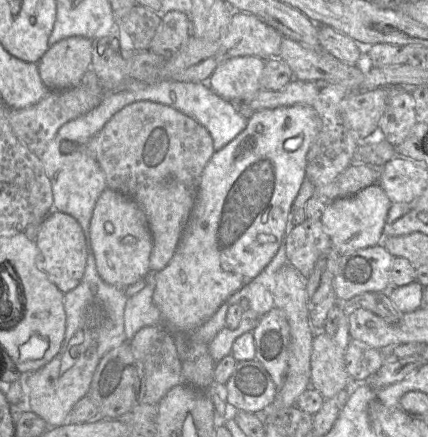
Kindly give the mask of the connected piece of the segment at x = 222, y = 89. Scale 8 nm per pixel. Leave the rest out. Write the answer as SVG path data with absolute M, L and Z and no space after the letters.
M256 56L230 58L214 70L207 84L221 98L242 103L262 90L260 79L264 67L265 60Z

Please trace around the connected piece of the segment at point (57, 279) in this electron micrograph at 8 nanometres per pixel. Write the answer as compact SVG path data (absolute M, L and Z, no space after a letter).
M52 210L42 220L34 241L41 256L41 269L49 280L64 294L74 289L83 277L87 261L85 234L78 221L71 215Z

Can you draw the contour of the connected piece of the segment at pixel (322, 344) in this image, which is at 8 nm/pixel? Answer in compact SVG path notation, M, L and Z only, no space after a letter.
M347 316L339 319L335 334L317 332L314 337L310 387L324 399L334 399L341 390L352 386L345 364L345 351L350 341Z

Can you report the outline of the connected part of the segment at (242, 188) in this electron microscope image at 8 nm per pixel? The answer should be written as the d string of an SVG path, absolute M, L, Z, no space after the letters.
M306 105L257 110L247 119L247 125L241 133L222 149L214 152L201 173L195 203L175 253L170 262L162 270L153 274L153 302L161 313L163 323L165 324L164 328L169 330L170 333L191 331L202 325L214 315L218 308L226 302L232 294L258 276L274 258L284 242L286 234L293 228L290 224L293 203L306 178L307 153L320 129L321 119L319 115L312 107Z

